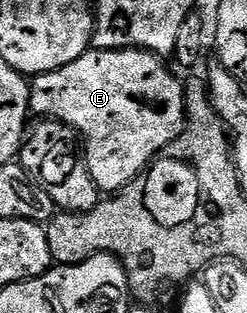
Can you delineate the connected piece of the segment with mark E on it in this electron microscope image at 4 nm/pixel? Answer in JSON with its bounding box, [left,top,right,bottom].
[29,49,187,192]

